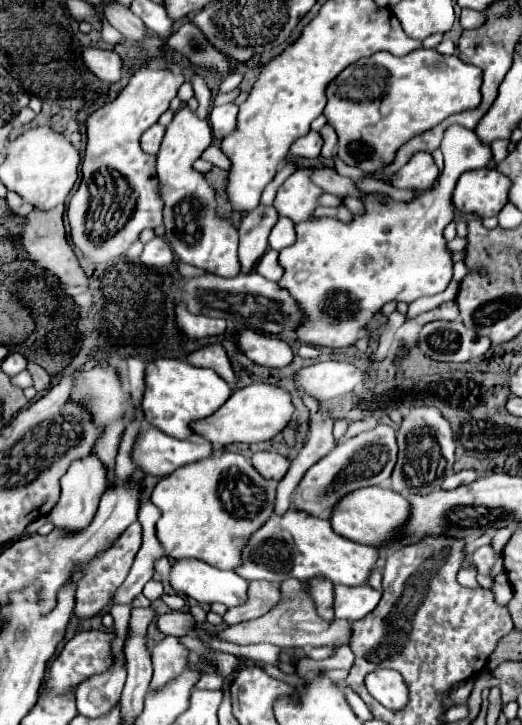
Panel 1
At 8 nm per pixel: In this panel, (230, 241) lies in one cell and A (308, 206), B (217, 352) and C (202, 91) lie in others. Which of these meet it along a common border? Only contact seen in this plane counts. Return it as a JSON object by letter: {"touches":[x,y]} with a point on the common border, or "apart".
{"A":"apart","B":"apart","C":{"touches":[199,116]}}

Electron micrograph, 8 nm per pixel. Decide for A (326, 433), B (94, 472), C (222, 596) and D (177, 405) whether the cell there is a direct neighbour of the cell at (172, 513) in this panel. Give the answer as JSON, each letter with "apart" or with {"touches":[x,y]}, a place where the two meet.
{"A":{"touches":[275,498]},"B":"apart","C":{"touches":[206,562]},"D":"apart"}

